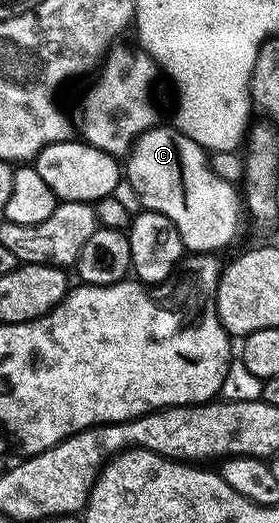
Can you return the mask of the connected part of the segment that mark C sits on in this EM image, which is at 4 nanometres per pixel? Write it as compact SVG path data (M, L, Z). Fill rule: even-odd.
M157 124L152 127L151 130L147 130L144 135L136 141L131 150L126 156L128 166L126 162L126 182L132 185L132 190L136 193L136 198L141 203L139 204L145 210L153 210L158 212L162 216L166 216L166 220L170 220L170 224L174 224L174 228L178 228L178 232L182 236L185 247L192 252L220 252L223 246L228 246L236 238L236 233L240 230L240 217L246 213L245 207L240 207L240 200L242 204L242 194L236 191L237 187L233 183L228 182L222 175L219 174L212 167L212 160L209 151L203 150L198 144L194 144L194 140L190 140L190 136L182 136L182 132L173 128L171 125L163 126L163 124Z

